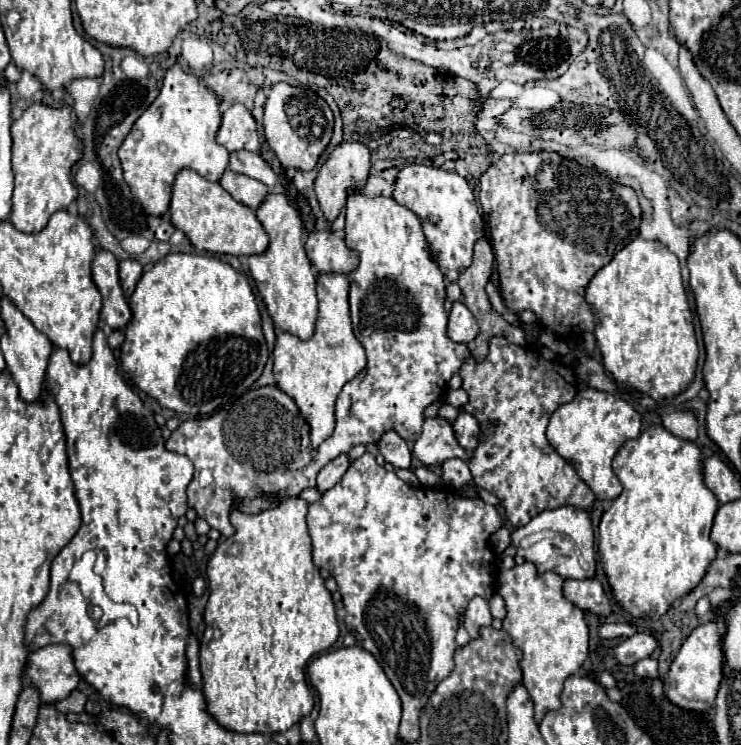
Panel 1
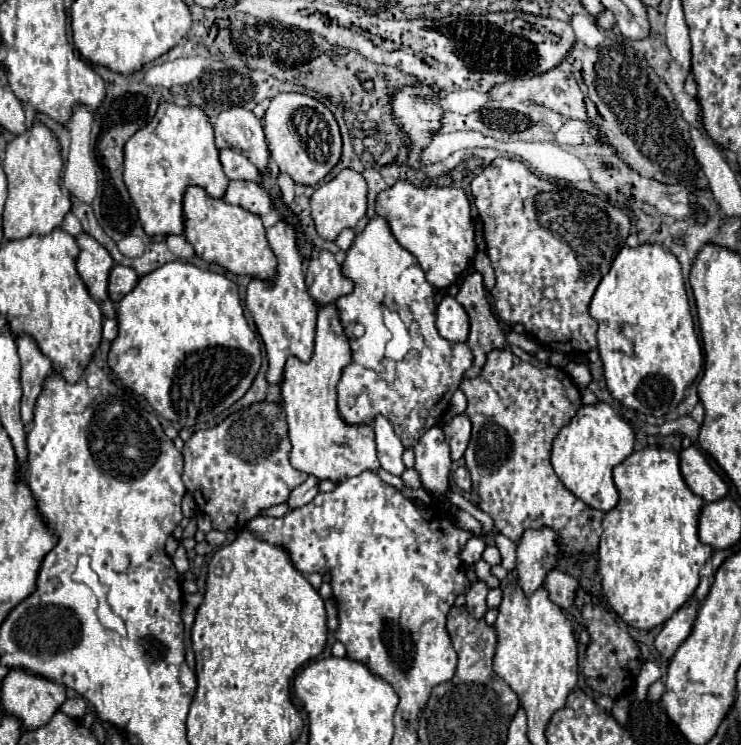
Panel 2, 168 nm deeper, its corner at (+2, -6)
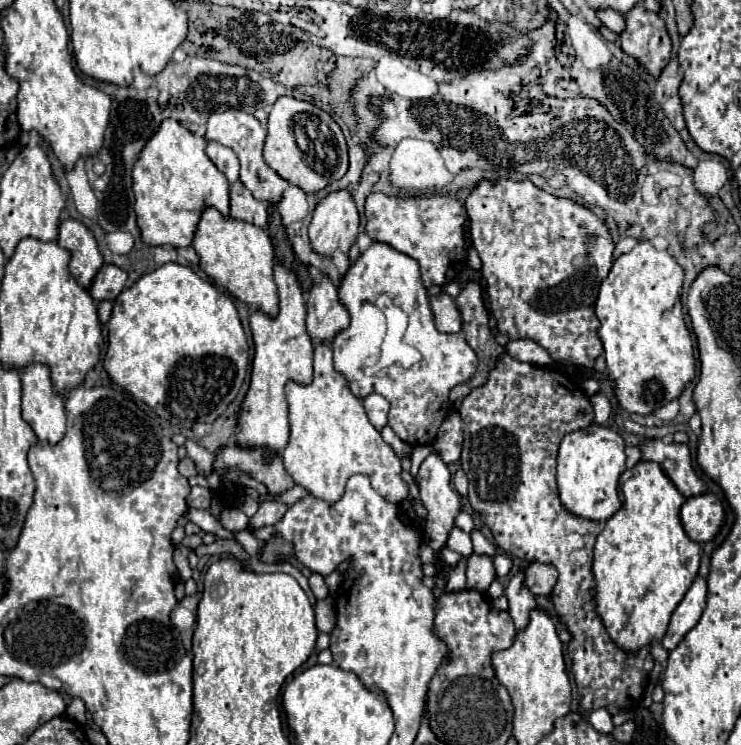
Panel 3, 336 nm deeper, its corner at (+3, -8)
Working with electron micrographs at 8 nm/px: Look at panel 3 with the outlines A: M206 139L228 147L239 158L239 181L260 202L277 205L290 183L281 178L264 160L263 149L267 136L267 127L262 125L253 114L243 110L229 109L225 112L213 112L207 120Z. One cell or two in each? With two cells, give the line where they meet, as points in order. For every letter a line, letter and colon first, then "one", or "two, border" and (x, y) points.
A: one

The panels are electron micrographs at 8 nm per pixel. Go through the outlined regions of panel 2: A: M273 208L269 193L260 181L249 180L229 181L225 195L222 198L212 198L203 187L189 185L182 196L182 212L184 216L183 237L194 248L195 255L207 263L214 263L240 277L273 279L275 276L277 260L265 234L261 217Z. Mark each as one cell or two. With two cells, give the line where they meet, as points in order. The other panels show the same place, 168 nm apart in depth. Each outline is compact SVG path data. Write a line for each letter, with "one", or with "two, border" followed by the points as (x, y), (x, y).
A: two, border (222, 196), (228, 203), (240, 205), (260, 217)

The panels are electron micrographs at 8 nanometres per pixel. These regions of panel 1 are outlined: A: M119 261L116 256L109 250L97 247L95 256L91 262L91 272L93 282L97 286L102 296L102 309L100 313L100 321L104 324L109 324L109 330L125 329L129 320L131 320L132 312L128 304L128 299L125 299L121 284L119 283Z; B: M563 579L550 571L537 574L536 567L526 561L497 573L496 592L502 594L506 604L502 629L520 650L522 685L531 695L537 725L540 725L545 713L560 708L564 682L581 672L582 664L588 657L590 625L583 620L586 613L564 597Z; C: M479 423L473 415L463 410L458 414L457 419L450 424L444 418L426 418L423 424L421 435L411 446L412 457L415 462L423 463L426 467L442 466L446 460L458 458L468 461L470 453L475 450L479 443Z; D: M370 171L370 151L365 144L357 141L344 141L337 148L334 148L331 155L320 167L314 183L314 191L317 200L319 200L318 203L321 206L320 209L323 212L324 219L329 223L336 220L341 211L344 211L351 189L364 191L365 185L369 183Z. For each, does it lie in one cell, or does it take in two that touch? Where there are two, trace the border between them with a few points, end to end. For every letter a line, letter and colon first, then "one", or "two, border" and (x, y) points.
A: one
B: one
C: two, border (452, 424), (451, 429), (454, 438), (469, 453)
D: one

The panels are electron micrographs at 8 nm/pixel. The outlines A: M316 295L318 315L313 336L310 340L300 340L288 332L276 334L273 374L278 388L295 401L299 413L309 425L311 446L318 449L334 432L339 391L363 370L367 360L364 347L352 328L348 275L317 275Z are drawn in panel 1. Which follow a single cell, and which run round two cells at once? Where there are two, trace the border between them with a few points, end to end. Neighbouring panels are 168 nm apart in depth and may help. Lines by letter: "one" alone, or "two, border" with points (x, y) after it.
A: one

